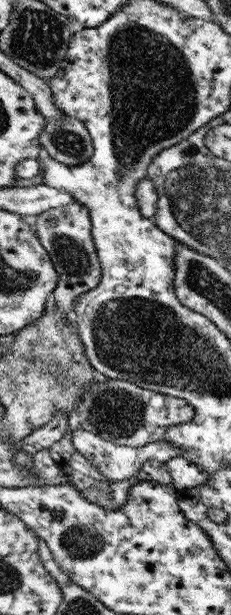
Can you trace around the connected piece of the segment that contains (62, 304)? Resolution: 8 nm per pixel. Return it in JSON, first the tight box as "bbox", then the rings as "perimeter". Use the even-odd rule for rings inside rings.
{"bbox":[33,202,102,323],"perimeter":[[[78,202],[51,207],[33,219],[37,238],[49,252],[59,274],[59,283],[52,291],[51,298],[58,305],[60,316],[73,323],[73,319],[77,317],[74,307],[77,306],[78,297],[95,289],[102,282],[101,261],[93,240],[93,221],[84,205]]]}

